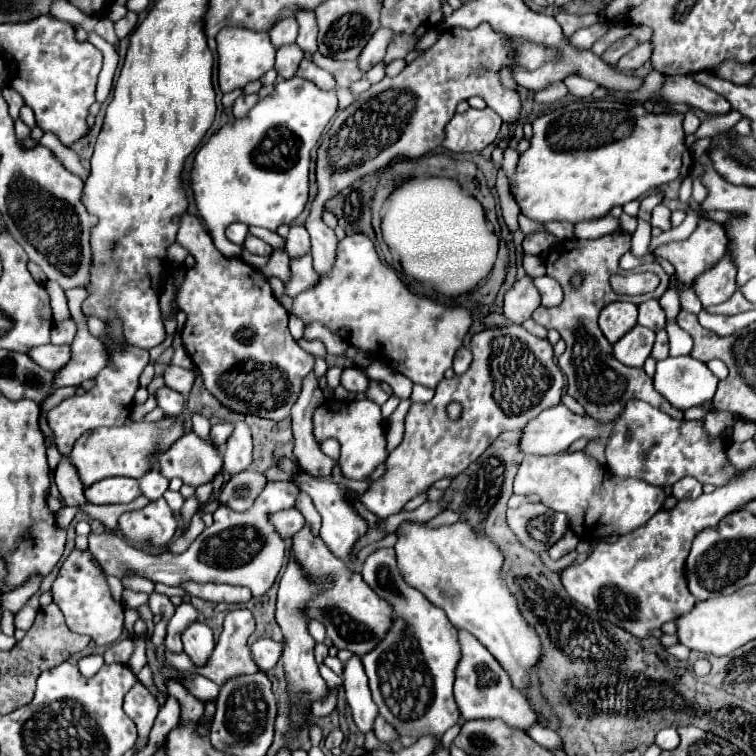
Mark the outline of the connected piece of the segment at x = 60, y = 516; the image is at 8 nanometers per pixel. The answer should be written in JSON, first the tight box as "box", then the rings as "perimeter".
{"box":[56,506,79,529],"perimeter":[[[64,506],[56,513],[56,525],[63,529],[67,529],[75,517],[79,508],[72,506]]]}

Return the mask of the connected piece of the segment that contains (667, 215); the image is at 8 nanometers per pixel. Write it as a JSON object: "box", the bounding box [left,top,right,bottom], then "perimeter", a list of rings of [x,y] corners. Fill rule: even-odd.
{"box":[651,204,671,232],"perimeter":[[[659,204],[655,210],[653,210],[653,216],[651,216],[651,226],[655,228],[661,228],[663,232],[671,230],[671,210],[663,204]]]}

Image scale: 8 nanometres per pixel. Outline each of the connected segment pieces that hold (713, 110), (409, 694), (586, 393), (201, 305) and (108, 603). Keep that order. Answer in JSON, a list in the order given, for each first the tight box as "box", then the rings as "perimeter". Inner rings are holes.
[{"box":[661,76,731,114],"perimeter":[[[667,76],[661,96],[665,96],[671,104],[687,104],[689,108],[699,108],[707,114],[727,114],[731,110],[723,96],[717,96],[691,76]]]},{"box":[361,548,459,742],"perimeter":[[[393,548],[373,552],[365,560],[361,574],[365,582],[393,608],[393,624],[385,638],[371,652],[361,656],[379,714],[399,736],[417,738],[429,734],[441,742],[447,728],[459,720],[459,708],[453,698],[455,666],[459,662],[457,630],[449,624],[445,612],[405,582],[397,568]]]},{"box":[533,234,683,420],"perimeter":[[[607,234],[595,240],[573,238],[553,246],[549,256],[545,258],[547,276],[555,278],[561,284],[565,298],[555,308],[537,308],[533,312],[533,320],[545,328],[555,328],[565,340],[567,350],[559,356],[559,368],[567,378],[567,394],[571,394],[585,408],[585,412],[589,412],[591,416],[597,416],[597,420],[613,420],[625,410],[625,404],[629,400],[643,400],[663,410],[665,414],[681,420],[683,412],[673,408],[653,388],[653,380],[643,372],[643,368],[631,368],[613,358],[611,344],[607,344],[607,338],[603,338],[597,326],[597,316],[607,304],[615,300],[629,300],[633,304],[639,304],[641,300],[647,300],[647,298],[659,298],[667,290],[669,278],[663,278],[661,284],[651,294],[619,296],[611,290],[609,278],[613,274],[623,274],[619,268],[619,258],[625,252],[629,252],[629,246],[631,246],[631,234]],[[573,276],[581,276],[579,286],[571,284]]]},{"box":[177,214,315,420],"perimeter":[[[191,214],[177,216],[179,232],[177,244],[189,250],[195,258],[195,266],[187,270],[183,282],[177,290],[177,306],[187,314],[185,328],[181,332],[183,346],[201,376],[205,378],[205,388],[227,408],[243,414],[255,414],[269,420],[289,418],[291,406],[297,402],[303,378],[313,370],[315,356],[305,352],[289,334],[287,310],[275,300],[265,276],[245,264],[241,258],[225,258],[215,246],[203,226],[203,222]]]},{"box":[53,550,123,646],"perimeter":[[[73,550],[63,562],[53,582],[53,602],[61,608],[71,632],[91,636],[97,646],[109,646],[117,642],[123,632],[123,606],[115,604],[101,570],[91,562],[89,552]]]}]

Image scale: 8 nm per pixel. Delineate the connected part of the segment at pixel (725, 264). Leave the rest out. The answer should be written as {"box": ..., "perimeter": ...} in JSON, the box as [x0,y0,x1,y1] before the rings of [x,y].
{"box":[691,252,737,308],"perimeter":[[[727,252],[717,264],[707,268],[693,280],[691,290],[697,294],[699,302],[705,308],[713,306],[713,304],[721,304],[721,302],[729,300],[737,290],[735,274],[737,274],[737,266]]]}

